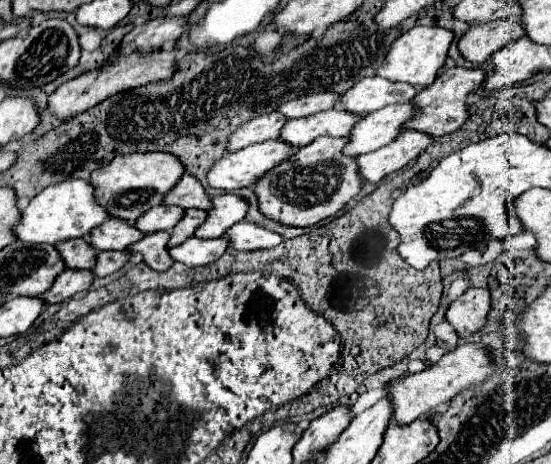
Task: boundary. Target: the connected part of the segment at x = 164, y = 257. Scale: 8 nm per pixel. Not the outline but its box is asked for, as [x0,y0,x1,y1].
[126,232,172,272]

